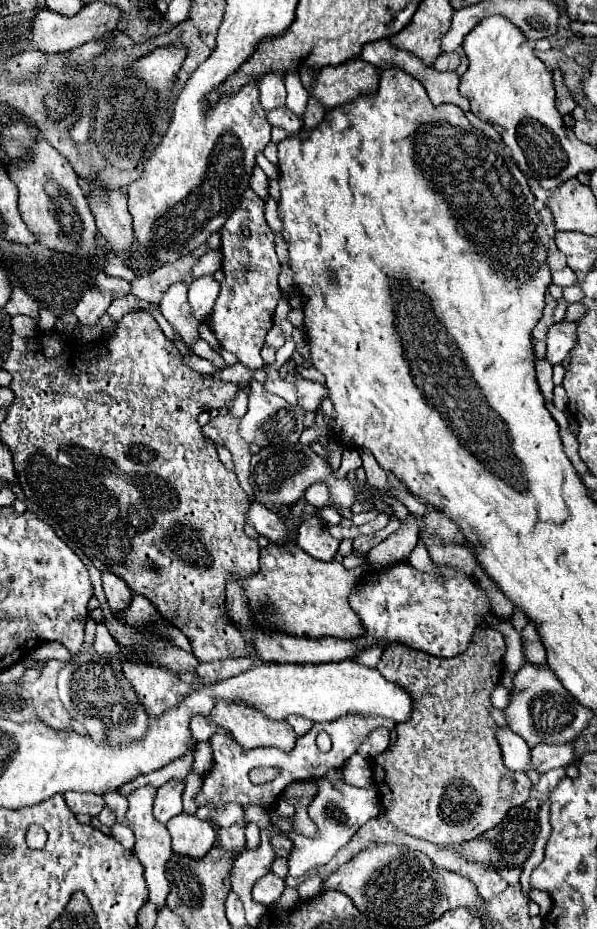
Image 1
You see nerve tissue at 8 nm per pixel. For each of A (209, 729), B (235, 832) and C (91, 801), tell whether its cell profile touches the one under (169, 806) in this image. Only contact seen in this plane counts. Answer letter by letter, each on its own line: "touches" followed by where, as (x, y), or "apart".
A: apart
B: apart
C: apart

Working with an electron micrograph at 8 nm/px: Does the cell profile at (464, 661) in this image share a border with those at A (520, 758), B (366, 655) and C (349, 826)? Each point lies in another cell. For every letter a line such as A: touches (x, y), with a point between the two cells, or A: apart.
A: touches (502, 759)
B: touches (380, 657)
C: touches (379, 797)

